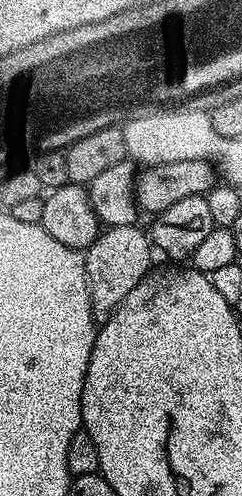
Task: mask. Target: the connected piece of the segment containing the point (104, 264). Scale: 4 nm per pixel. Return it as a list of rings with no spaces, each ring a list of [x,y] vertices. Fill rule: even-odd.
[[[134,224],[102,229],[97,239],[84,251],[91,312],[98,323],[111,317],[117,305],[127,296],[127,292],[131,292],[131,288],[135,288],[135,284],[139,284],[139,280],[143,280],[154,265],[152,262],[155,247],[150,235],[146,231],[144,234],[139,227],[140,225]]]

